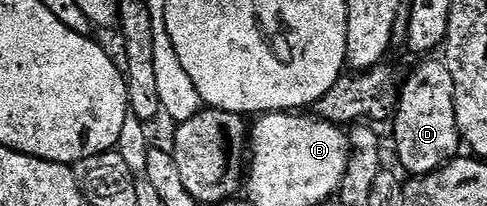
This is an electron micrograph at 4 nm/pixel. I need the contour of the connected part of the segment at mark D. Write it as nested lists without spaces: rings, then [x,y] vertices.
[[[424,60],[420,67],[403,83],[400,104],[396,107],[396,154],[409,170],[409,175],[423,176],[439,170],[457,157],[462,150],[462,139],[454,108],[454,76],[443,61]]]

